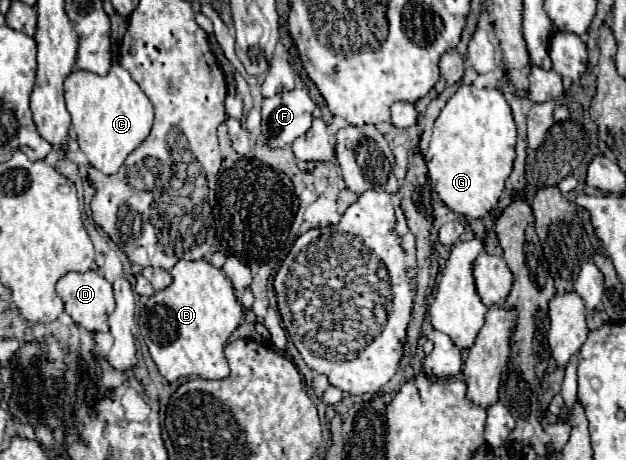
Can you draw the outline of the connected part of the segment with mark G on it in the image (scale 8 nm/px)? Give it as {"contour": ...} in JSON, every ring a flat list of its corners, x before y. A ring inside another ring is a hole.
{"contour":[[460,85,432,127,426,165,436,195,456,213,478,219,500,199,516,159,516,127,510,105,498,89]]}

